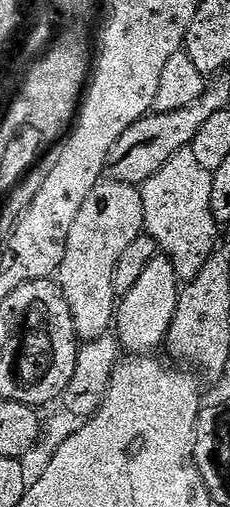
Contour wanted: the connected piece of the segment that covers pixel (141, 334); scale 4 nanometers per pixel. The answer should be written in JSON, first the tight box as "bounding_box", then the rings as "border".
{"bounding_box":[114,254,182,354],"border":[[[158,254],[142,270],[142,278],[124,296],[119,297],[114,317],[114,335],[121,349],[128,354],[152,354],[155,348],[168,339],[170,322],[174,322],[174,310],[178,310],[178,298],[182,281],[174,272],[174,266],[163,254]]]}

